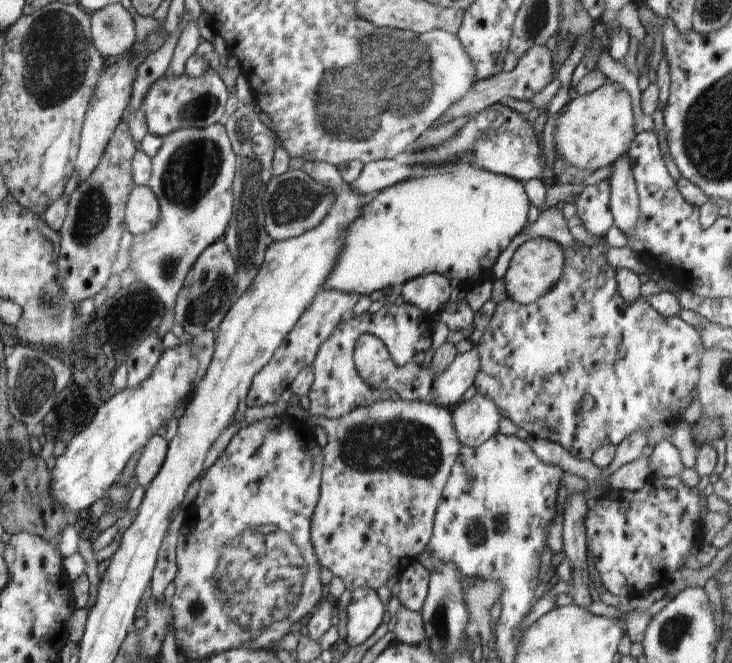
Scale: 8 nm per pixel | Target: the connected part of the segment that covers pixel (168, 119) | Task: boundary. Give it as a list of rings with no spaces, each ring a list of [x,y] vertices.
[[[210,66],[201,77],[184,74],[173,79],[166,76],[159,78],[151,84],[141,108],[146,116],[147,132],[163,137],[177,128],[200,128],[218,123],[224,114],[228,94],[228,88]]]

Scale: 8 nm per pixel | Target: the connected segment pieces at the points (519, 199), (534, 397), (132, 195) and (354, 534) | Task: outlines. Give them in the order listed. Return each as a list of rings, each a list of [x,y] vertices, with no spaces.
[[[470,163],[424,170],[370,196],[357,219],[343,232],[343,247],[321,288],[368,296],[426,273],[438,273],[448,280],[456,278],[462,286],[481,282],[489,278],[496,259],[514,236],[528,225],[530,204],[522,181],[477,169]]]
[[[605,240],[590,246],[579,243],[575,247],[563,247],[564,266],[557,283],[553,284],[553,287],[538,300],[527,305],[521,305],[510,298],[500,301],[480,340],[474,346],[479,355],[480,363],[473,380],[477,394],[492,400],[498,408],[500,416],[510,418],[517,428],[523,428],[526,432],[529,432],[530,436],[557,442],[564,450],[571,453],[574,460],[588,460],[602,446],[610,446],[610,444],[618,446],[635,430],[643,430],[647,433],[652,424],[658,424],[661,419],[680,417],[692,402],[690,392],[696,388],[699,379],[700,357],[705,349],[696,328],[688,325],[679,316],[662,316],[655,311],[655,308],[652,308],[645,297],[640,296],[628,303],[620,296],[617,289],[618,283],[614,276],[615,270],[612,265],[606,262],[607,246]]]
[[[146,185],[130,190],[125,200],[125,228],[132,235],[148,232],[159,219],[160,207],[154,193]]]
[[[425,398],[422,401],[409,401],[402,399],[387,399],[376,401],[365,407],[356,407],[347,412],[339,419],[327,419],[326,417],[306,418],[308,425],[320,425],[326,431],[327,444],[323,446],[321,455],[323,456],[321,483],[319,488],[319,499],[315,506],[311,520],[311,534],[313,552],[320,561],[320,566],[326,566],[334,577],[340,577],[345,584],[345,588],[371,588],[377,591],[380,586],[384,586],[392,576],[399,576],[410,564],[416,562],[416,557],[425,550],[433,531],[433,520],[436,507],[439,505],[442,489],[448,480],[451,466],[455,463],[461,442],[457,439],[451,410],[446,407],[439,407],[428,402]]]

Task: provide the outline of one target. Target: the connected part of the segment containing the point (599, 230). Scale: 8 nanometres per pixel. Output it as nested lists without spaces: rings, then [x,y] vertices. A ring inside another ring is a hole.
[[[609,182],[586,185],[574,202],[576,212],[588,235],[603,238],[614,225],[609,207]]]

